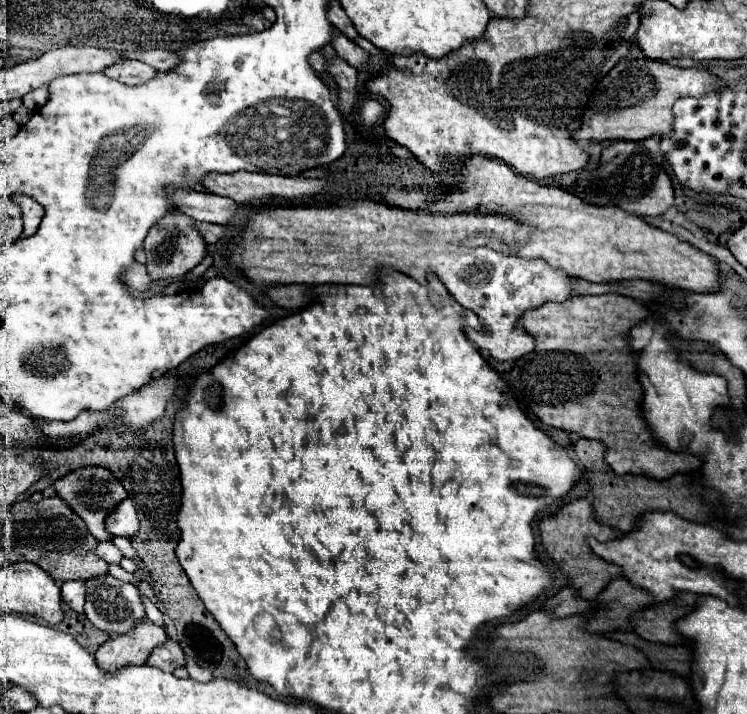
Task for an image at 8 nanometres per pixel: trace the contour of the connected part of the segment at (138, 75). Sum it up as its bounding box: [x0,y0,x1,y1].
[103,60,157,84]

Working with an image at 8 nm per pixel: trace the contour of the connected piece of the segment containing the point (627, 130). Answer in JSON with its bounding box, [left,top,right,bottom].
[573,58,725,140]

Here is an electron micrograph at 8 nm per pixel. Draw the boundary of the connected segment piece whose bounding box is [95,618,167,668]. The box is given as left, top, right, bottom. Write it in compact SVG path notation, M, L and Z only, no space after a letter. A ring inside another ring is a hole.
M149 618L139 620L133 632L109 638L97 652L95 658L101 668L119 668L125 664L145 664L151 650L167 640L161 626L153 624Z

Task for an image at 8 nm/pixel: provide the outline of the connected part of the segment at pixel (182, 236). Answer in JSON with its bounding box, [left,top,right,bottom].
[145,212,205,280]

